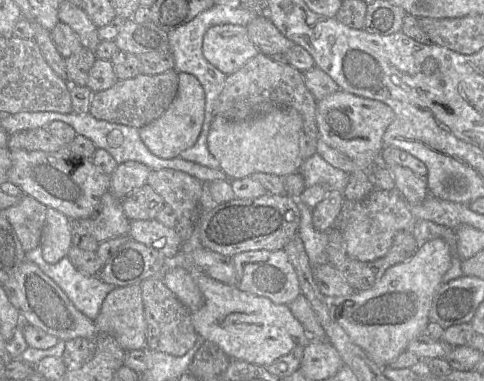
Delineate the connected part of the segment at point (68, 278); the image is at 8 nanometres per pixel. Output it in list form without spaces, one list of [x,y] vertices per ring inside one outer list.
[[[38,247],[25,252],[25,260],[35,263],[67,295],[72,304],[86,317],[95,321],[107,294],[116,288],[98,276],[85,275],[78,271],[68,256],[55,264],[47,263]]]

